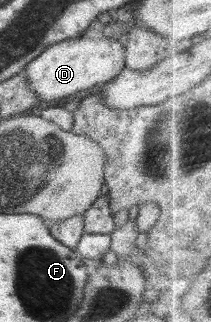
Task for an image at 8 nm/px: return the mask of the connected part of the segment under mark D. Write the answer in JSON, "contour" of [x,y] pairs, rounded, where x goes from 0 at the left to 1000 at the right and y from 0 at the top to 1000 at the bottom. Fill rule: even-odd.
{"contour":[[[389,112],[313,121],[227,143],[194,171],[109,214],[137,273],[185,311],[227,320],[256,307],[370,304],[474,261],[526,255],[592,208],[592,143],[555,115],[445,124]]]}

